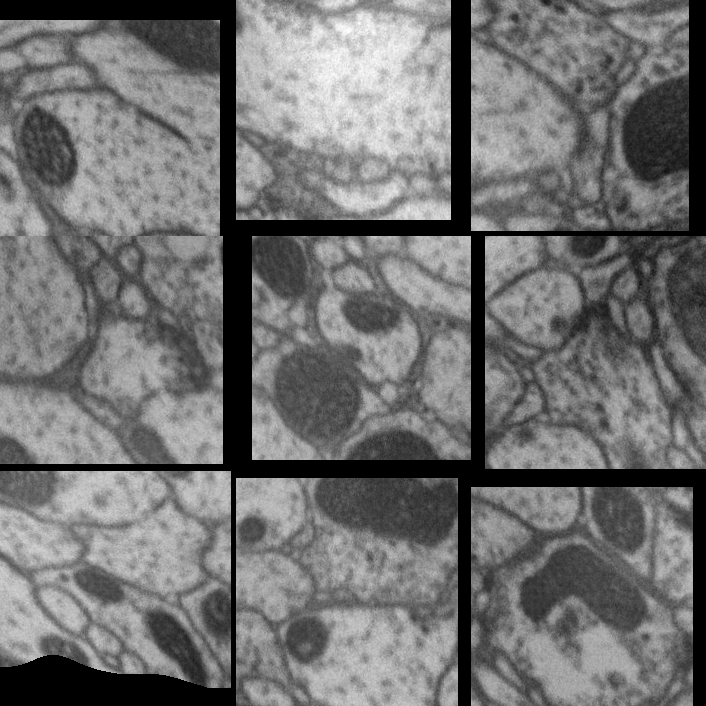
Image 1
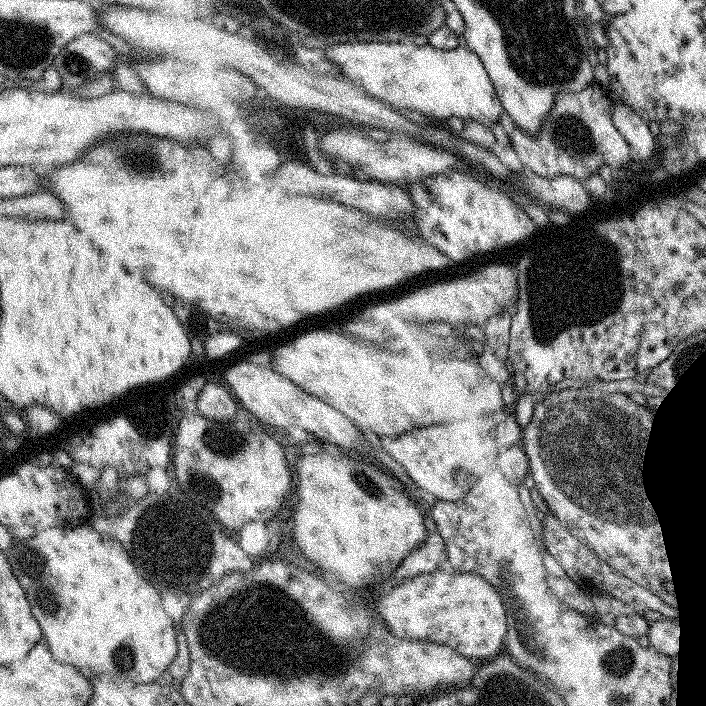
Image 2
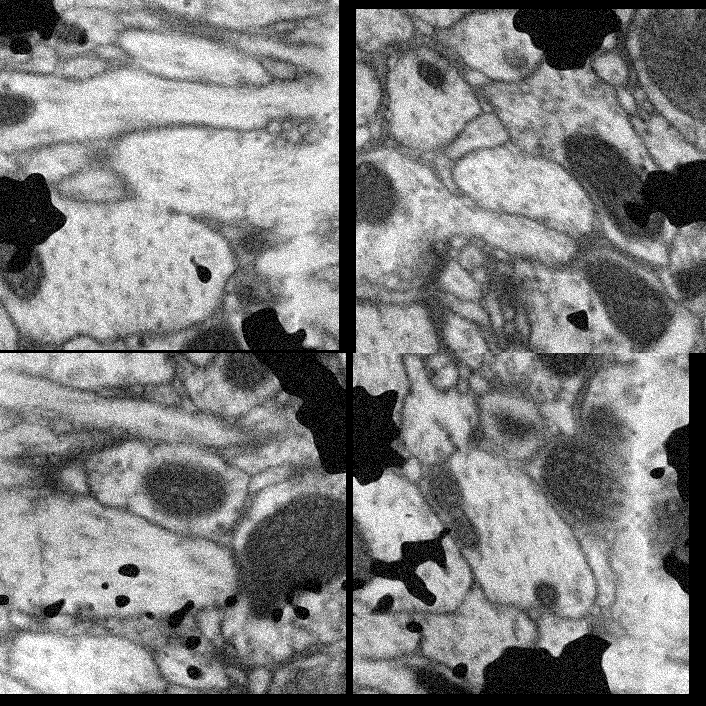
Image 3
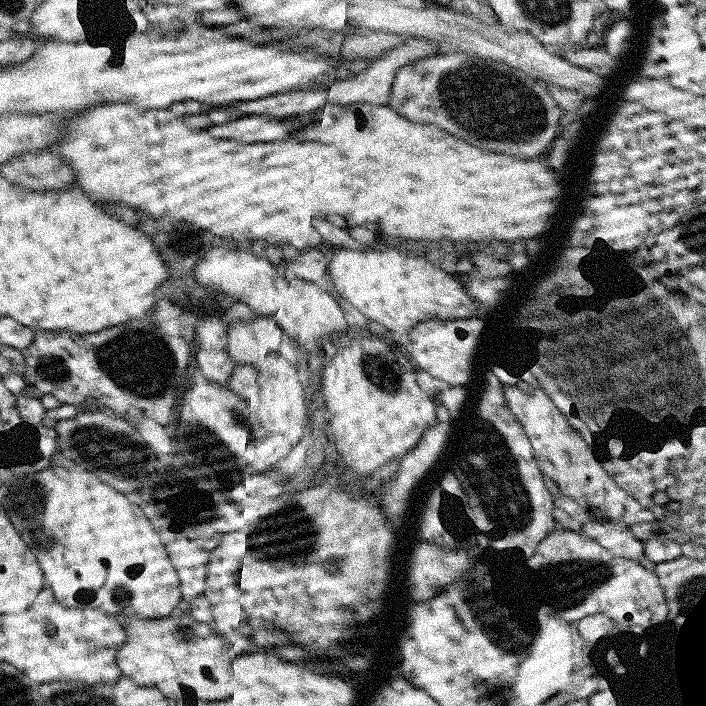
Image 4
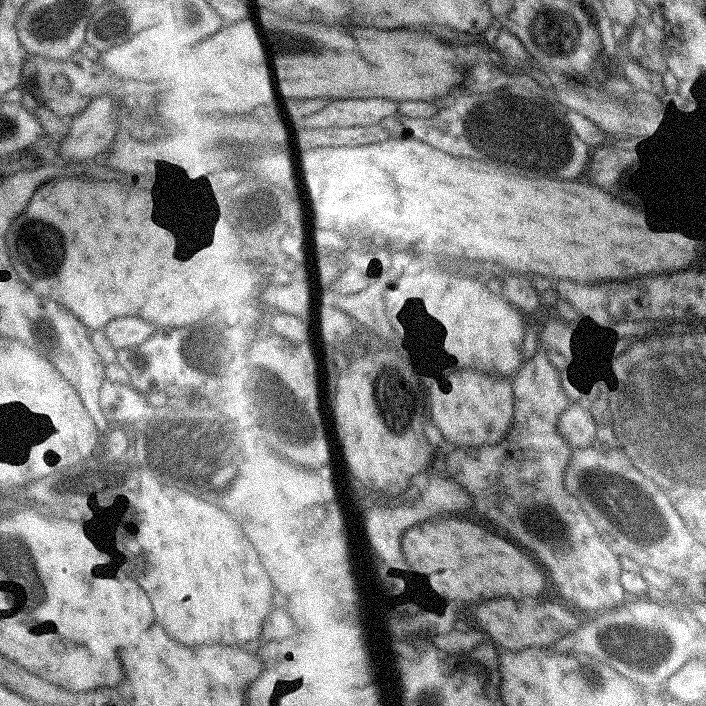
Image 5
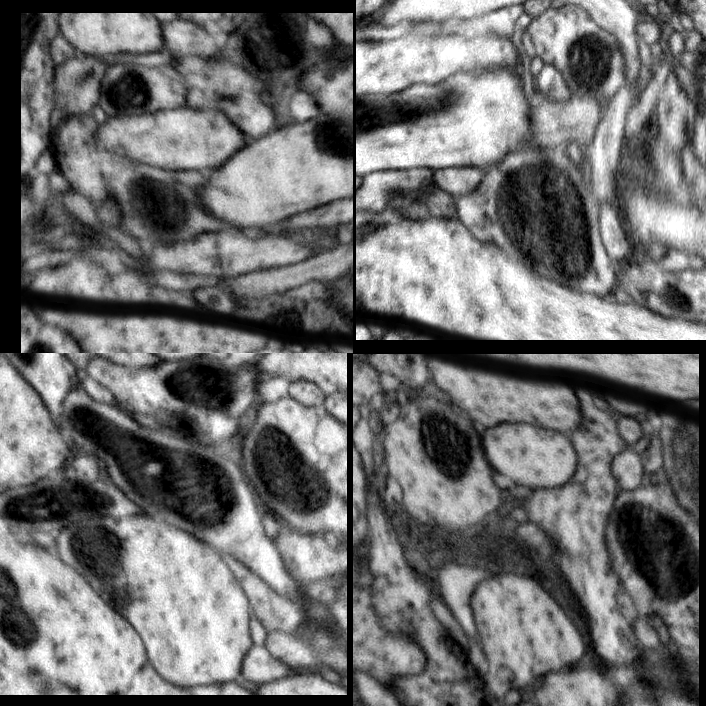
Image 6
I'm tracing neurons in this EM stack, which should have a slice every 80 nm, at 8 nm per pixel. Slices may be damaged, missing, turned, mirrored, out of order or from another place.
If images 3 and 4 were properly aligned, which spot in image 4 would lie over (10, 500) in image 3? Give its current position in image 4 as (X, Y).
(305, 150)

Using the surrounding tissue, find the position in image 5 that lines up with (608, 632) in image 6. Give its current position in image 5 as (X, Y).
(577, 575)

